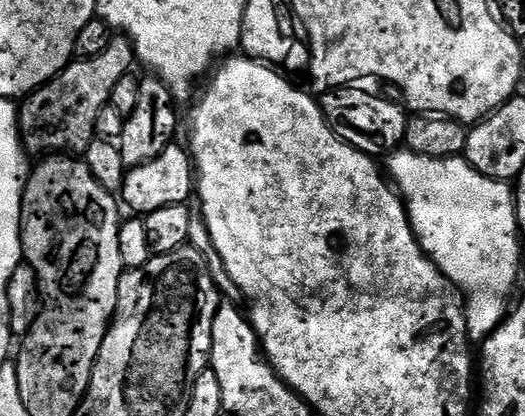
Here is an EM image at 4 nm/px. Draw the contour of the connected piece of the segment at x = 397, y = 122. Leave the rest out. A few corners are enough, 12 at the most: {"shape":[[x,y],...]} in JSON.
{"shape":[[350,84],[325,90],[339,140],[370,156],[404,143],[406,107]]}

